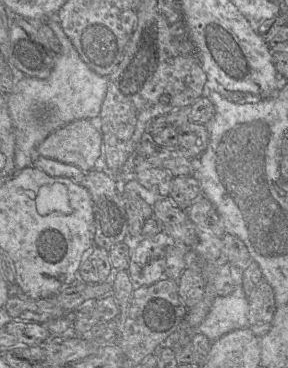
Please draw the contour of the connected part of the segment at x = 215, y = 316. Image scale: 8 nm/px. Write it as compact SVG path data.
M243 286L226 296L217 296L205 319L194 330L204 334L212 343L221 336L249 327L249 299Z

